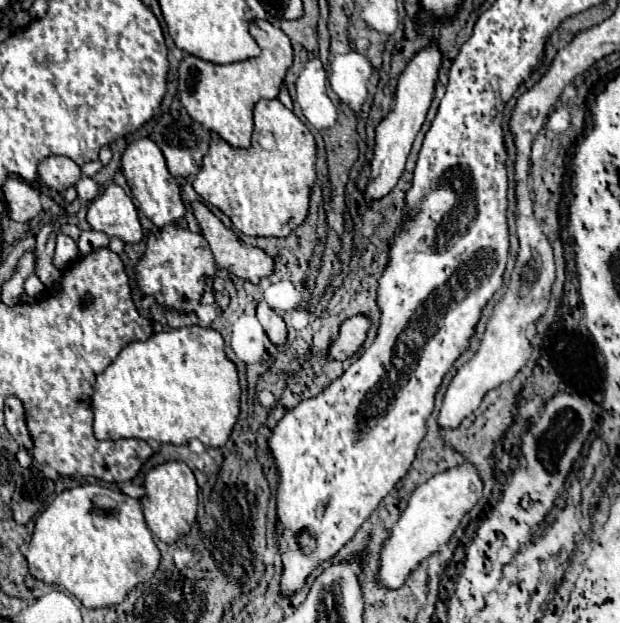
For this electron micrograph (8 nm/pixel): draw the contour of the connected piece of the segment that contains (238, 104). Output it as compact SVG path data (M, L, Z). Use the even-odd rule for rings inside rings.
M252 21L250 35L256 39L256 43L262 49L262 55L256 59L216 65L194 55L184 55L178 69L178 79L180 79L178 97L186 113L194 121L198 121L204 129L214 131L220 139L224 139L228 145L236 149L250 147L250 137L254 129L254 119L252 119L254 105L260 99L278 97L286 71L292 65L292 45L288 41L288 35L280 27L268 21ZM258 29L262 31L266 29L270 33L258 33Z

